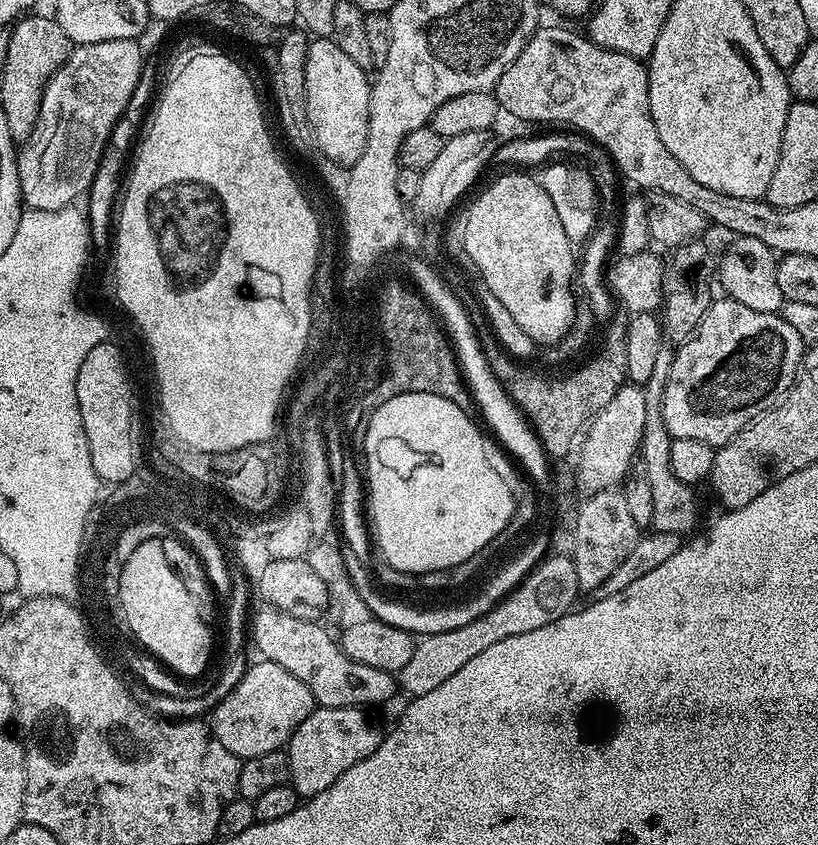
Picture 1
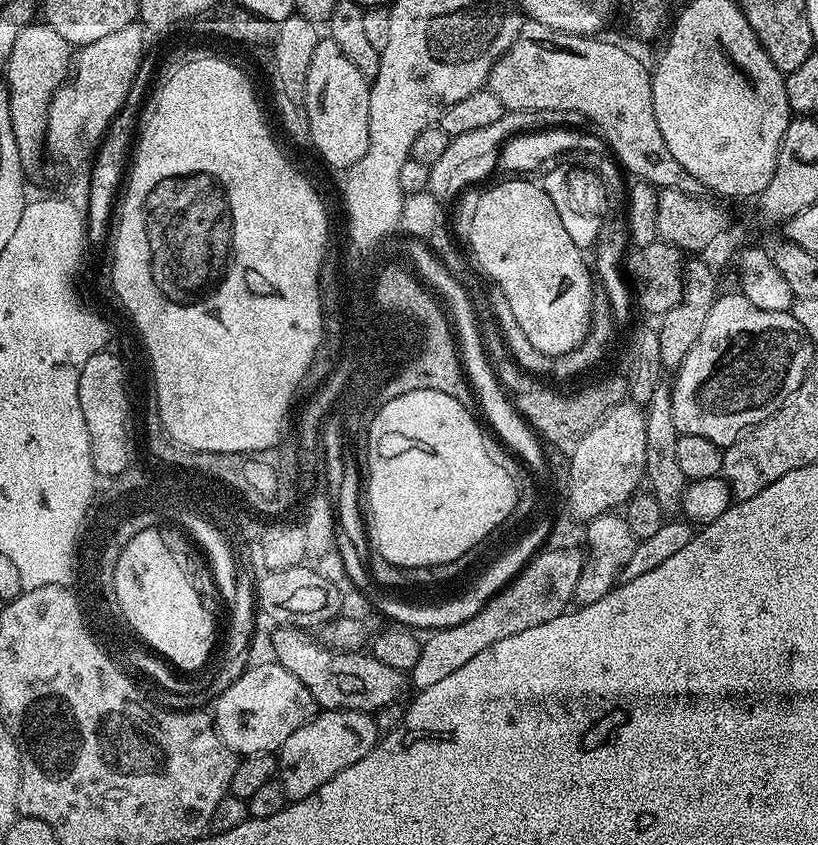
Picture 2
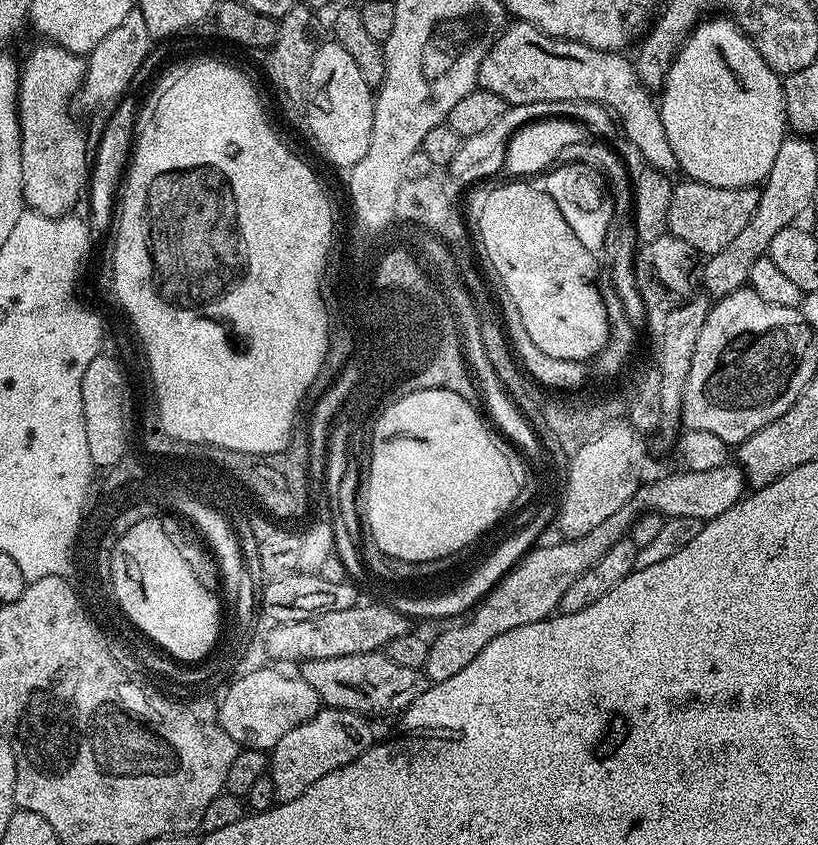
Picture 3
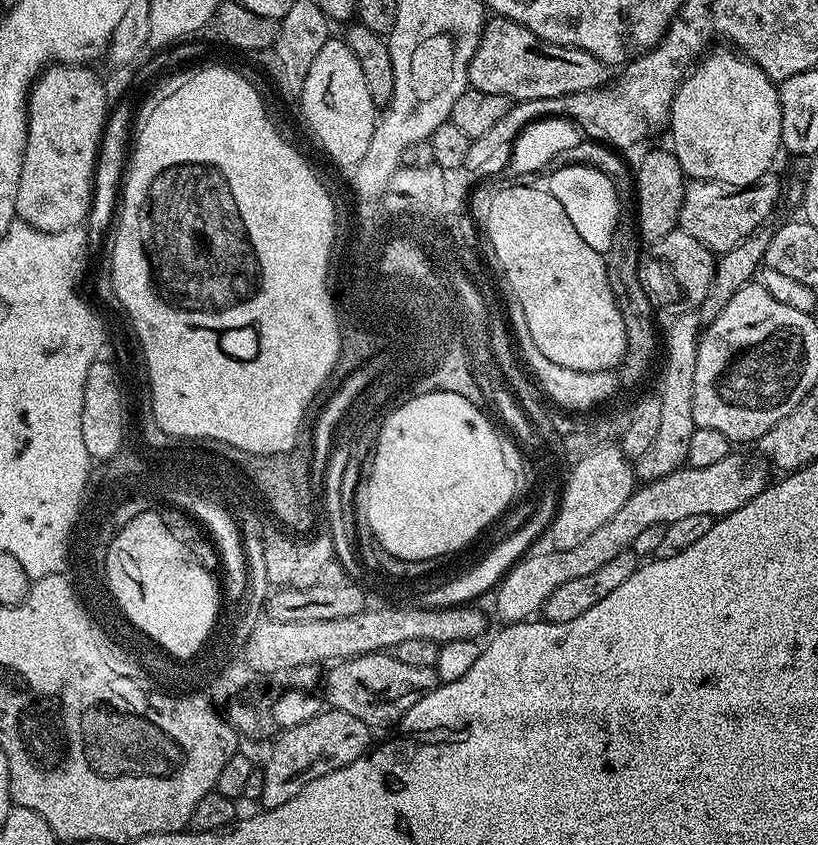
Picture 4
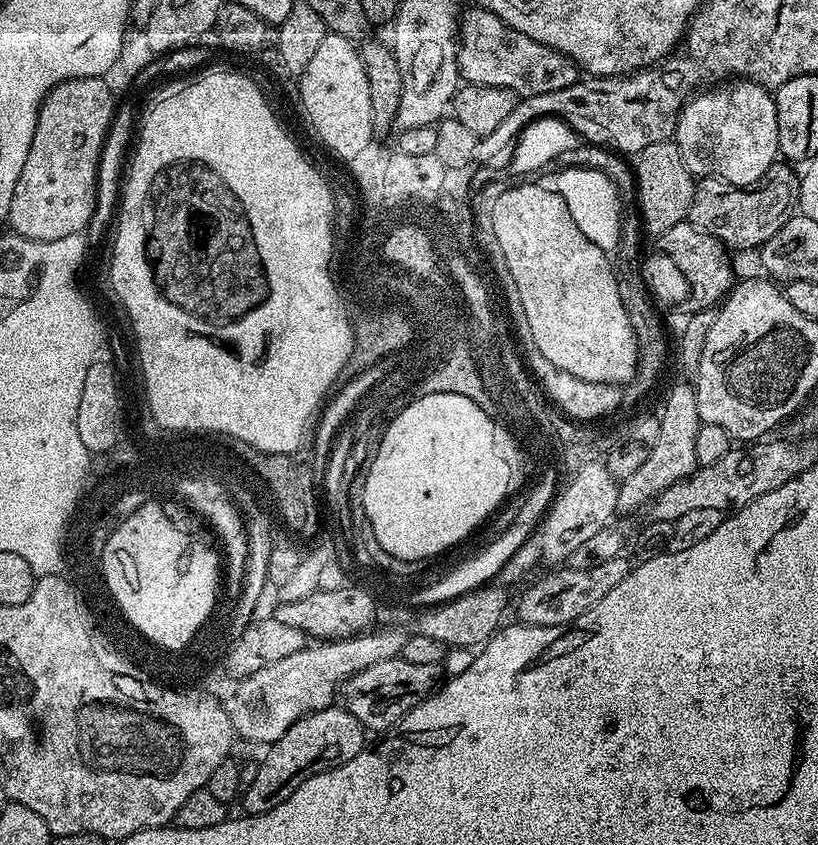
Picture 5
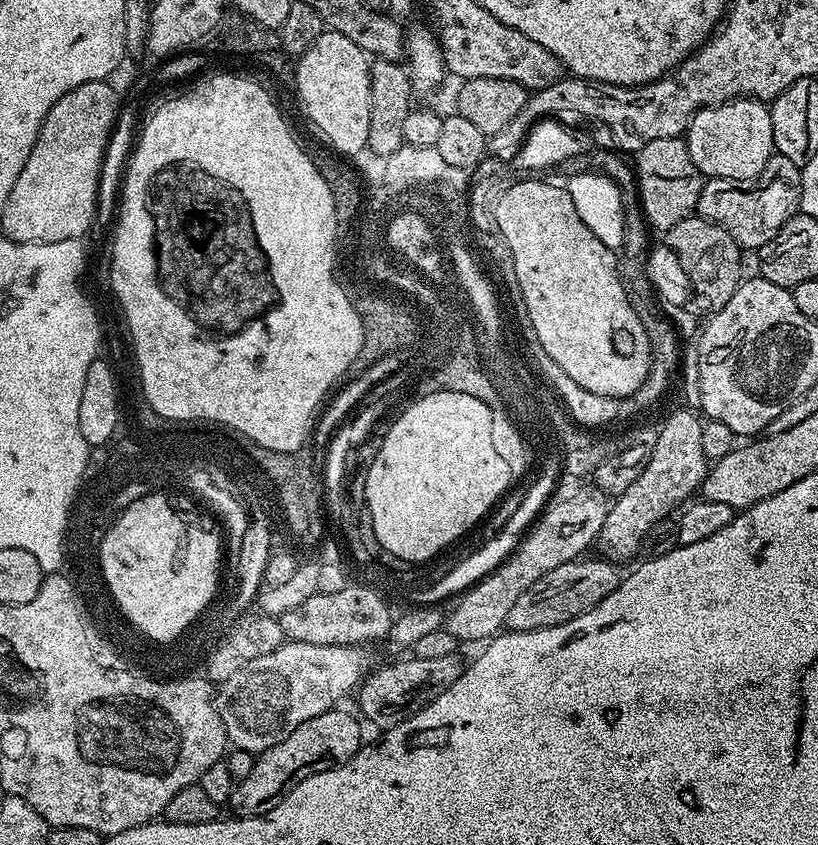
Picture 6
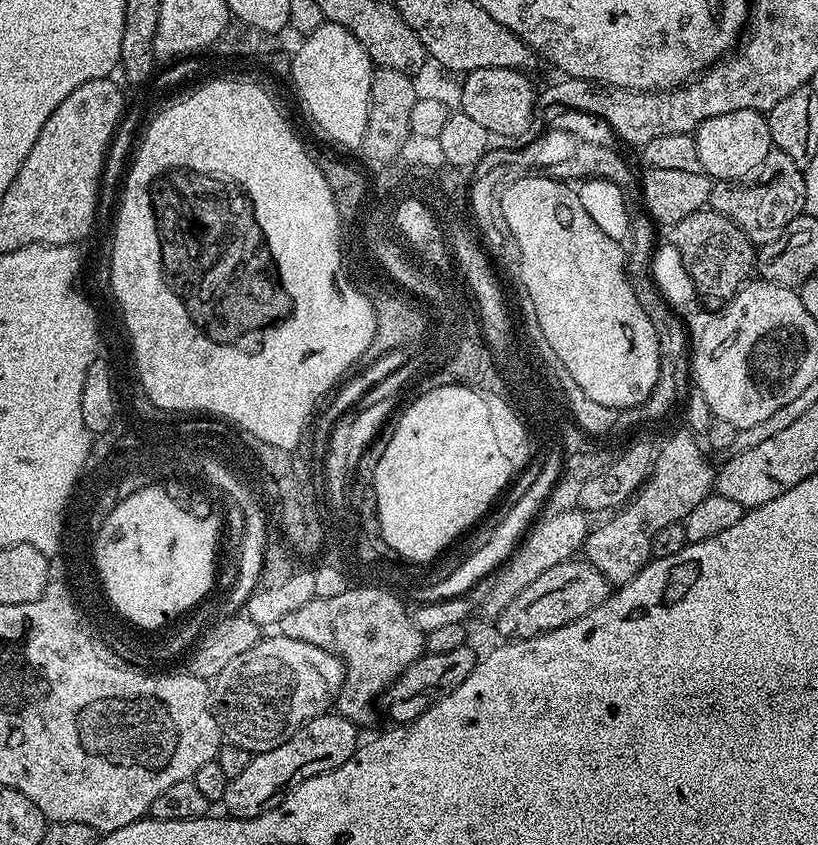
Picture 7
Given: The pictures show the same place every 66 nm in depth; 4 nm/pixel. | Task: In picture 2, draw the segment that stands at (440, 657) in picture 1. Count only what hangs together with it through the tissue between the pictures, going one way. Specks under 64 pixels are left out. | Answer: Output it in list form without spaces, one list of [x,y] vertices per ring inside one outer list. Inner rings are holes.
[[[545,547],[501,592],[495,592],[474,618],[466,618],[466,622],[458,622],[458,626],[435,629],[429,635],[432,637],[421,643],[418,662],[410,673],[411,687],[413,684],[413,689],[419,690],[435,686],[442,678],[454,674],[454,670],[466,666],[470,658],[482,654],[486,646],[494,646],[494,642],[502,642],[502,638],[510,638],[513,634],[522,634],[522,630],[542,626],[542,622],[550,622],[550,618],[558,618],[569,611],[574,586],[586,559],[585,553],[580,552],[579,547]]]

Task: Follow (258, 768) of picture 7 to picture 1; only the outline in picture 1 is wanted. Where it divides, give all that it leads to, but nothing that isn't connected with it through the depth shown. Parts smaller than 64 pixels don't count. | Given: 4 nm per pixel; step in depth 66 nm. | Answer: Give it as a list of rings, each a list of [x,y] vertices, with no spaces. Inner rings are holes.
[[[315,707],[312,713],[294,730],[286,745],[288,780],[300,798],[317,796],[322,790],[334,786],[336,779],[350,766],[362,762],[380,745],[382,732],[368,721],[369,713],[362,708]]]

